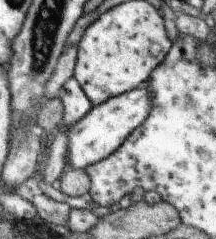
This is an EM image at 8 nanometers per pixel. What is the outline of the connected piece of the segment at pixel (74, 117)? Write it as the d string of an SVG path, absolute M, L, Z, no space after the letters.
M74 76L62 86L58 97L61 98L65 107L65 118L63 121L66 128L77 124L95 106Z

